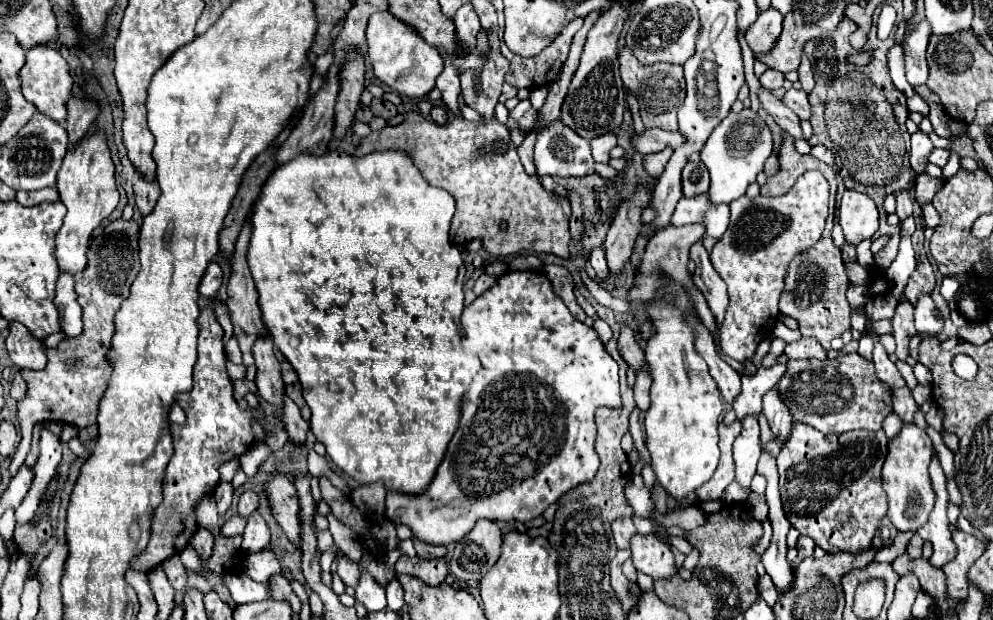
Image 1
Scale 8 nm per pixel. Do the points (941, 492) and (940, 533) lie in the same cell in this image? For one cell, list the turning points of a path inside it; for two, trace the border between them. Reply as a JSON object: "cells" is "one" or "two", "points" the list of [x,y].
{"cells":"one","points":[[939,513]]}

